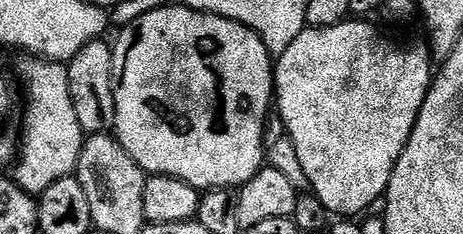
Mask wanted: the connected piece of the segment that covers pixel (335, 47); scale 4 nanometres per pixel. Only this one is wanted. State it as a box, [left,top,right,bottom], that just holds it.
[273,21,435,217]

